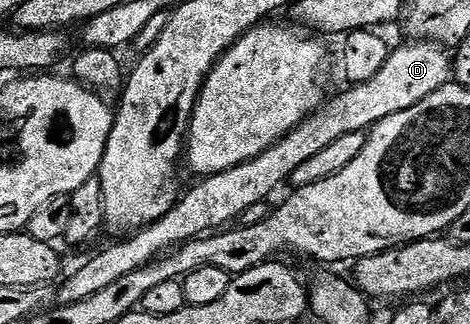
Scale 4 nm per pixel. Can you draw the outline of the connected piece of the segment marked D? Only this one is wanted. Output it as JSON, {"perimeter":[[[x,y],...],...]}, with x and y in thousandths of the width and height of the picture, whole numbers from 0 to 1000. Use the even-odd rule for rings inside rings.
{"perimeter":[[[879,123],[866,130],[866,139],[845,151],[834,151],[821,198],[789,241],[777,253],[745,262],[745,278],[689,318],[683,336],[668,352],[657,355],[647,373],[638,377],[609,426],[596,426],[594,435],[562,463],[551,481],[509,506],[500,519],[483,519],[464,537],[449,537],[426,552],[428,562],[413,586],[402,586],[383,602],[381,620],[360,645],[338,682],[326,685],[313,701],[302,701],[270,741],[262,741],[219,778],[202,787],[185,806],[130,889],[115,898],[115,935],[123,944],[134,938],[166,935],[168,926],[183,923],[185,914],[200,910],[202,901],[215,901],[219,889],[245,873],[260,852],[291,836],[309,824],[326,799],[340,793],[347,781],[370,769],[391,747],[419,731],[430,731],[451,710],[466,710],[485,691],[498,688],[511,676],[521,645],[534,642],[538,630],[579,614],[581,583],[598,574],[604,562],[613,565],[623,546],[628,519],[645,506],[645,494],[662,494],[670,469],[687,469],[696,444],[721,432],[721,420],[745,414],[747,407],[779,404],[798,389],[823,358],[840,355],[845,346],[864,343],[866,333],[881,330],[894,309],[906,306],[917,284],[953,262],[962,244],[962,176],[936,133],[917,123]]]}

